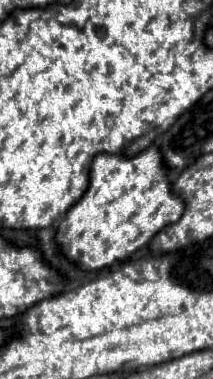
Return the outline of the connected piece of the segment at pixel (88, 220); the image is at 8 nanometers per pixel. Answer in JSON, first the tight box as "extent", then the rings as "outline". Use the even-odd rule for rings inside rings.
{"extent":[56,146,186,270],"outline":[[[148,146],[136,156],[124,154],[98,154],[92,162],[90,170],[90,186],[86,194],[68,210],[64,220],[58,226],[56,242],[68,256],[68,260],[78,262],[84,270],[100,270],[110,266],[116,260],[122,260],[136,252],[138,248],[150,244],[150,240],[168,224],[180,220],[186,204],[184,198],[172,190],[168,180],[168,166],[162,160],[162,152],[158,146]]]}

